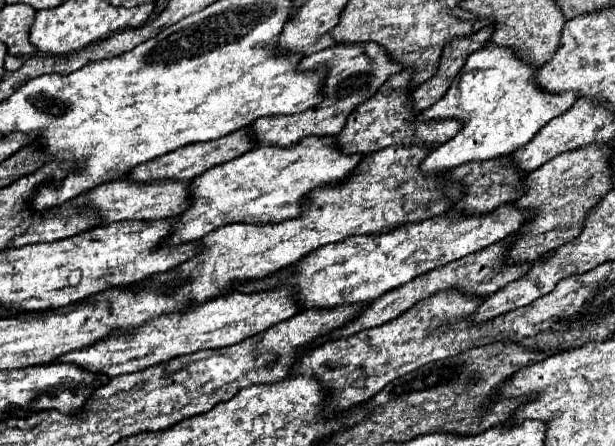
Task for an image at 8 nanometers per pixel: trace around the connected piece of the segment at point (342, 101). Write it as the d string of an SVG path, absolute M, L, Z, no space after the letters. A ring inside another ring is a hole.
M354 42L354 44L334 44L330 48L324 48L316 54L306 56L298 70L316 70L320 66L332 66L328 70L328 78L324 84L324 100L310 110L298 112L298 114L280 114L272 118L258 118L250 130L258 140L258 146L266 144L280 144L280 146L292 146L300 142L306 136L336 136L342 128L346 118L352 110L356 110L362 102L372 98L378 88L394 74L402 72L404 66L394 62L388 52L376 44L376 42Z

